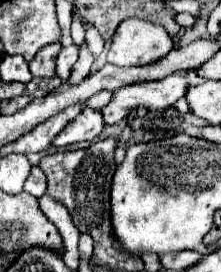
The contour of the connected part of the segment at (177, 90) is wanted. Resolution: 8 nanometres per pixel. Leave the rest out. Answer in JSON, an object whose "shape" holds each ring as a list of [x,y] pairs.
{"shape":[[[168,75],[156,81],[132,83],[114,91],[112,101],[102,109],[102,117],[106,125],[114,125],[122,121],[132,107],[146,107],[150,111],[162,111],[172,107],[174,101],[184,97],[188,89],[186,77]]]}

